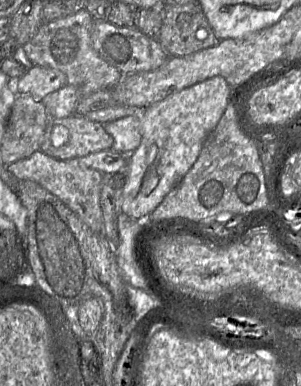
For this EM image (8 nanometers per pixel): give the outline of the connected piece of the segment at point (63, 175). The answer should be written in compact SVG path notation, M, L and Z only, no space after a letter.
M41 150L27 158L8 164L7 168L18 181L34 181L58 197L91 231L103 233L100 192L104 184L104 174L95 169L82 167L77 158L58 160Z

